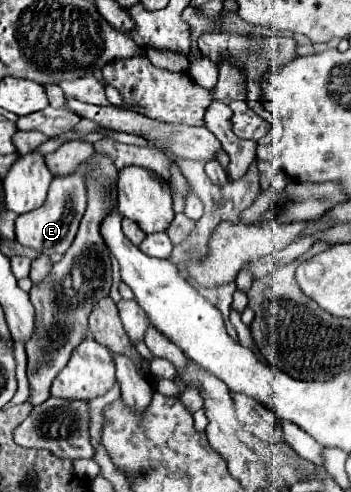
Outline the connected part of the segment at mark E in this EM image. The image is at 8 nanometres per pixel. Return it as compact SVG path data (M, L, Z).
M69 174L69 176L59 176L53 178L51 186L49 186L49 194L47 200L41 208L31 210L23 216L17 218L17 242L29 248L35 248L37 252L49 256L49 254L63 254L79 228L79 222L85 214L85 206L87 206L87 190L85 190L85 182L81 174Z

